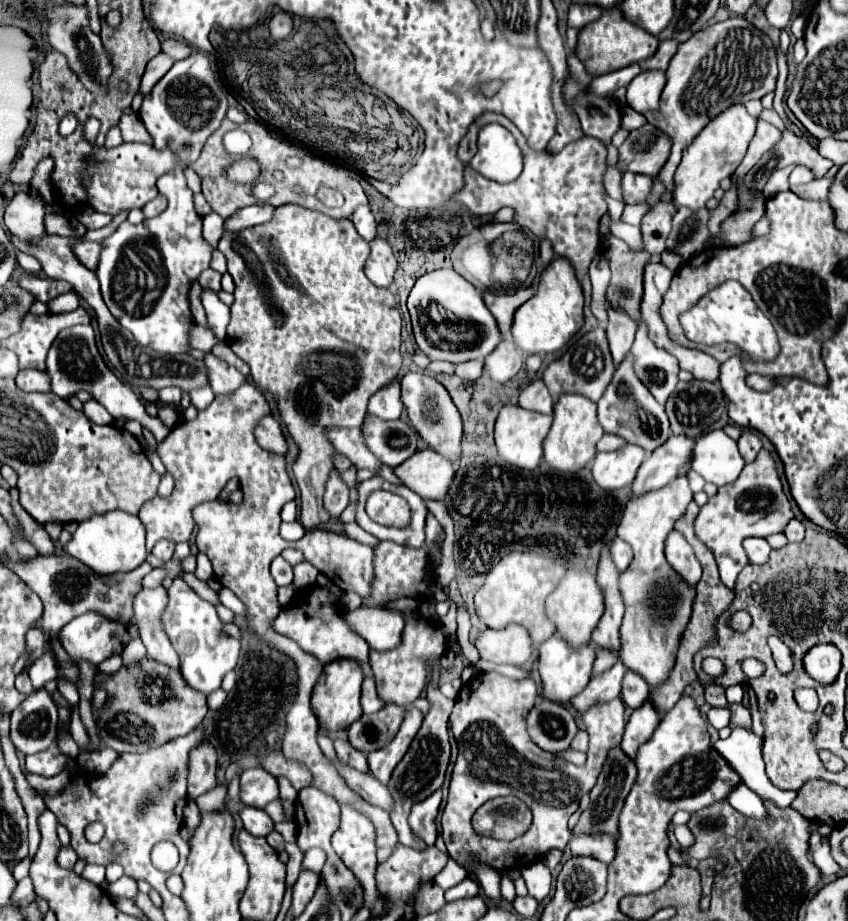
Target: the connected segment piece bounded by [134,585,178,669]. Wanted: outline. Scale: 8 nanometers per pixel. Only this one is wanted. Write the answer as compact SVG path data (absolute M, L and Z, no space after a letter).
M162 585L156 589L142 589L134 599L134 619L148 655L178 669L178 655L162 627L162 613L166 609L166 603L168 595Z

